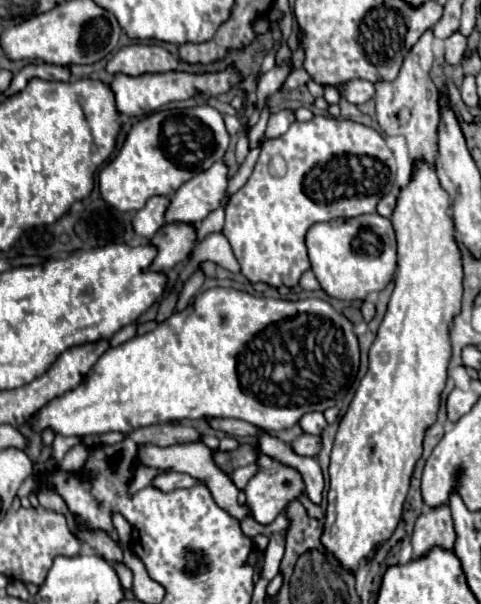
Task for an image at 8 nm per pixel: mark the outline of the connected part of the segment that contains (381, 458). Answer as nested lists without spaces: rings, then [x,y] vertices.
[[[418,165],[406,189],[398,193],[398,205],[392,215],[392,225],[398,239],[398,269],[394,277],[394,293],[388,303],[388,311],[380,323],[376,341],[370,347],[370,367],[360,381],[356,395],[340,419],[338,433],[330,455],[330,489],[328,507],[324,515],[322,545],[340,561],[340,565],[356,573],[362,559],[368,559],[374,549],[390,539],[394,533],[402,503],[406,499],[410,477],[416,461],[420,459],[420,441],[424,429],[436,417],[440,393],[446,385],[446,367],[450,361],[450,323],[460,313],[462,299],[462,265],[460,251],[452,237],[452,219],[446,213],[448,195],[444,193],[436,169]]]

